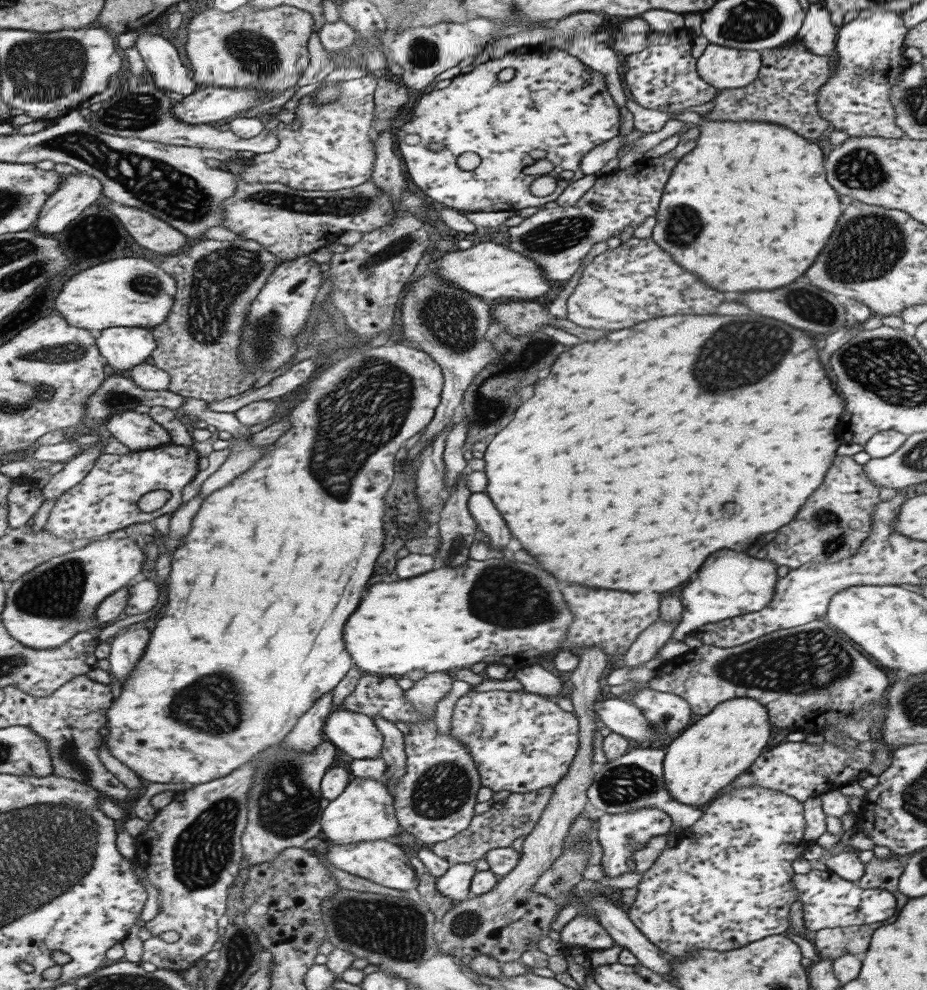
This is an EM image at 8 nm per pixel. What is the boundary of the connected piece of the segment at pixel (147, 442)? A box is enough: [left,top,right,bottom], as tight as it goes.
[106,410,171,451]

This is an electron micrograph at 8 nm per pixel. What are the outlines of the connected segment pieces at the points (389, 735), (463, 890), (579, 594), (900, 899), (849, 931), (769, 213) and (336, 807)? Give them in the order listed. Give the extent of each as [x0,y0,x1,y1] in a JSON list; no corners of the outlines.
[[374,716,407,781],[436,863,478,903],[562,584,661,669],[857,856,907,908],[807,921,889,964],[650,111,841,292],[323,777,400,844]]

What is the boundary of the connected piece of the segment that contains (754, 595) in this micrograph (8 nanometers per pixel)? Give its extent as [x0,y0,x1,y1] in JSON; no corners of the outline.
[671,550,778,641]

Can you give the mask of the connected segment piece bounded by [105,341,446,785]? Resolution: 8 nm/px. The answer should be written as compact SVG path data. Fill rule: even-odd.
M359 342L353 346L350 356L330 364L308 383L305 398L293 408L286 419L291 428L270 445L262 459L226 487L217 489L207 497L194 518L191 532L184 543L173 553L172 570L168 577L168 605L160 621L152 630L151 640L140 663L128 676L122 692L113 702L107 714L109 731L105 738L110 753L123 765L131 768L146 783L173 782L175 784L200 785L223 778L249 762L265 748L285 742L299 720L315 704L333 690L353 668L353 658L345 646L343 626L355 614L361 604L363 592L369 588L369 580L375 570L375 560L385 546L385 495L396 479L395 459L409 438L424 432L436 415L442 401L444 371L427 352L399 343L387 343L376 348L365 348Z

